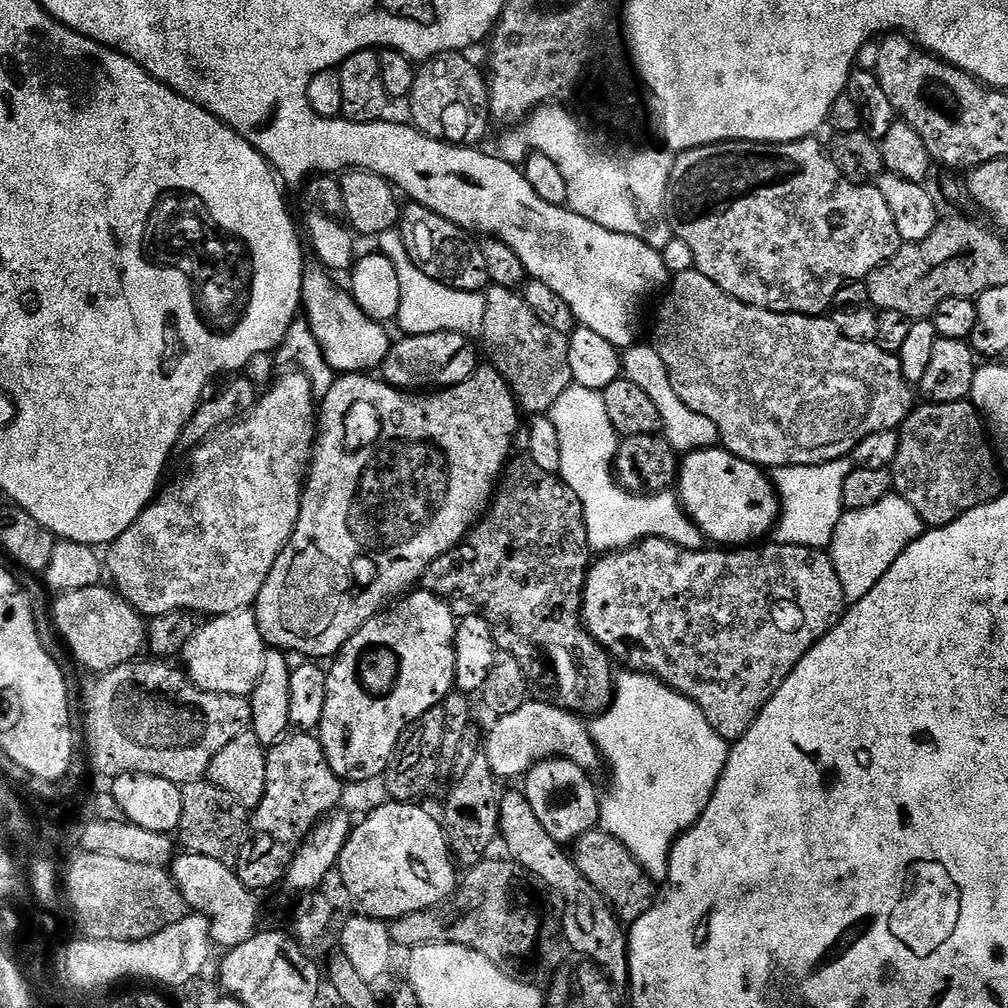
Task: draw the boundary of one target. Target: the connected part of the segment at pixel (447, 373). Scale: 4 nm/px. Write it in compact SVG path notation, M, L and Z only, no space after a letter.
M435 332L397 339L382 365L383 379L401 390L452 388L466 382L478 367L476 348L468 340L471 339L463 332Z

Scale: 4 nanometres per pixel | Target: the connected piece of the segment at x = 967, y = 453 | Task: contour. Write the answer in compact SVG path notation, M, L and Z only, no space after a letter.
M968 400L913 407L900 432L900 448L894 463L894 488L916 507L925 525L941 528L983 504L989 504L1006 491L1002 461L990 439L986 421L976 405Z

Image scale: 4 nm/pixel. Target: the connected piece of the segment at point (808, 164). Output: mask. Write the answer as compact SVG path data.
M815 138L791 140L785 144L753 140L724 140L721 144L707 144L701 148L681 151L676 156L672 171L670 200L674 205L675 219L688 220L681 228L679 225L678 236L679 239L686 241L690 250L694 250L696 268L702 274L706 274L707 278L712 279L722 290L726 290L726 294L759 308L769 308L771 312L800 312L804 316L827 313L829 311L827 308L833 307L835 295L849 281L867 278L875 268L886 263L900 249L902 243L894 214L886 198L880 193L879 187L868 182L857 182L845 176L840 171L839 164L830 155L829 149Z

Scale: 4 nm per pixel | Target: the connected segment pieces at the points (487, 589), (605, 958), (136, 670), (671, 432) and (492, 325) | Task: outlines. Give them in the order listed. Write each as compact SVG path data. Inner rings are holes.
M531 458L523 459L513 459L505 467L503 477L494 493L494 499L488 511L484 513L476 527L464 537L457 548L452 548L446 554L442 554L442 558L438 558L428 567L422 577L422 588L423 591L442 596L449 602L461 600L468 607L468 610L487 616L496 630L496 643L507 655L518 658L518 662L522 662L522 666L533 681L541 680L550 691L556 692L556 697L554 697L556 704L562 708L567 708L571 712L583 714L588 718L595 718L601 712L608 711L611 706L616 694L618 672L612 669L614 660L608 649L603 648L595 637L588 632L582 619L584 584L588 581L588 570L594 563L594 549L592 543L588 540L588 527L584 517L584 503L580 501L576 491L566 481L561 480L557 473L542 470L542 466L538 466L538 462L534 462Z
M505 791L502 810L500 811L500 836L502 837L502 844L504 840L505 846L508 847L507 855L524 868L532 869L533 874L539 880L543 880L566 905L564 936L567 945L574 951L581 952L582 955L589 956L590 959L600 964L605 964L605 966L600 965L605 969L610 968L614 972L622 971L623 973L629 967L628 932L625 921L617 916L616 909L604 897L602 890L598 890L598 886L594 886L594 882L590 882L590 878L586 878L586 874L582 874L582 870L572 861L571 855L566 851L565 845L552 837L548 827L538 818L538 814L534 814L534 806L530 806L530 802L524 796L523 791Z
M144 659L103 673L92 688L92 697L88 700L88 748L92 751L93 766L105 772L108 778L137 772L161 776L181 786L205 779L210 762L214 762L214 754L218 754L222 746L234 742L238 734L251 729L251 699L204 692L193 680L188 679L187 671L179 667L171 668L168 662Z
M637 342L623 353L622 376L623 379L642 386L642 390L646 390L650 394L650 398L654 398L654 404L658 406L658 414L660 415L662 435L674 446L678 454L697 452L703 448L715 448L721 443L718 426L710 418L695 413L679 398L663 358L659 356L651 343Z
M489 287L486 292L486 322L482 339L488 343L488 352L492 355L491 363L504 376L513 392L519 407L528 414L544 414L558 402L558 398L568 388L573 387L574 381L570 366L569 337L565 333L554 330L547 324L529 304L524 301L519 291L510 288Z

